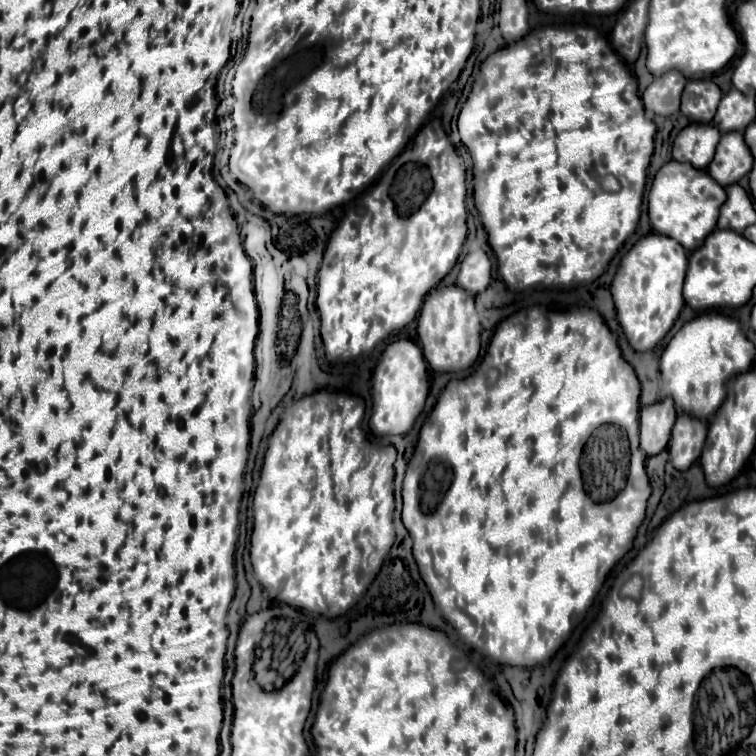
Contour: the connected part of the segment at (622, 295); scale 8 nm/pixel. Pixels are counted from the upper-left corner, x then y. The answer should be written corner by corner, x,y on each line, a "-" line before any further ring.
651,232
635,242
623,256
611,284
611,294
619,324
635,350
655,348
671,330
683,308
683,278
687,270
687,252
669,236

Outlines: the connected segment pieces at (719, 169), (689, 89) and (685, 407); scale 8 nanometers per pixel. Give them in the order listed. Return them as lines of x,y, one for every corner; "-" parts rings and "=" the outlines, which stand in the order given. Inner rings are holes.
725,132
717,144
717,152
707,172
721,186
729,186
731,182
739,182
745,174
749,174
751,166
753,166
753,156
749,146
743,140
743,134
=
689,80
683,90
681,112
691,122
711,122
715,116
715,106
719,104
721,90
709,80
=
715,312
697,316
683,324
661,356
661,396
671,394
679,412
707,420
723,402
727,378
739,374
739,370
749,370
753,366
753,354
755,346
743,336
737,320

